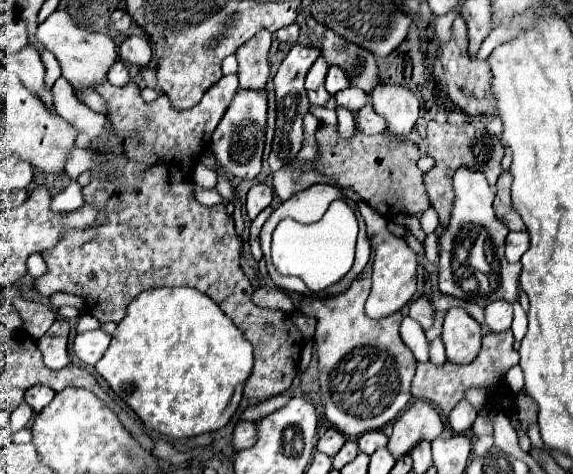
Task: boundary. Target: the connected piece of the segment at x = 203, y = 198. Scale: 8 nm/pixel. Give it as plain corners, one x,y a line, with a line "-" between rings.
191,181
193,185
193,193
195,193
195,199
201,201
203,205
217,205
223,201
223,197
219,195
217,189
203,189
201,185
197,185
195,181

